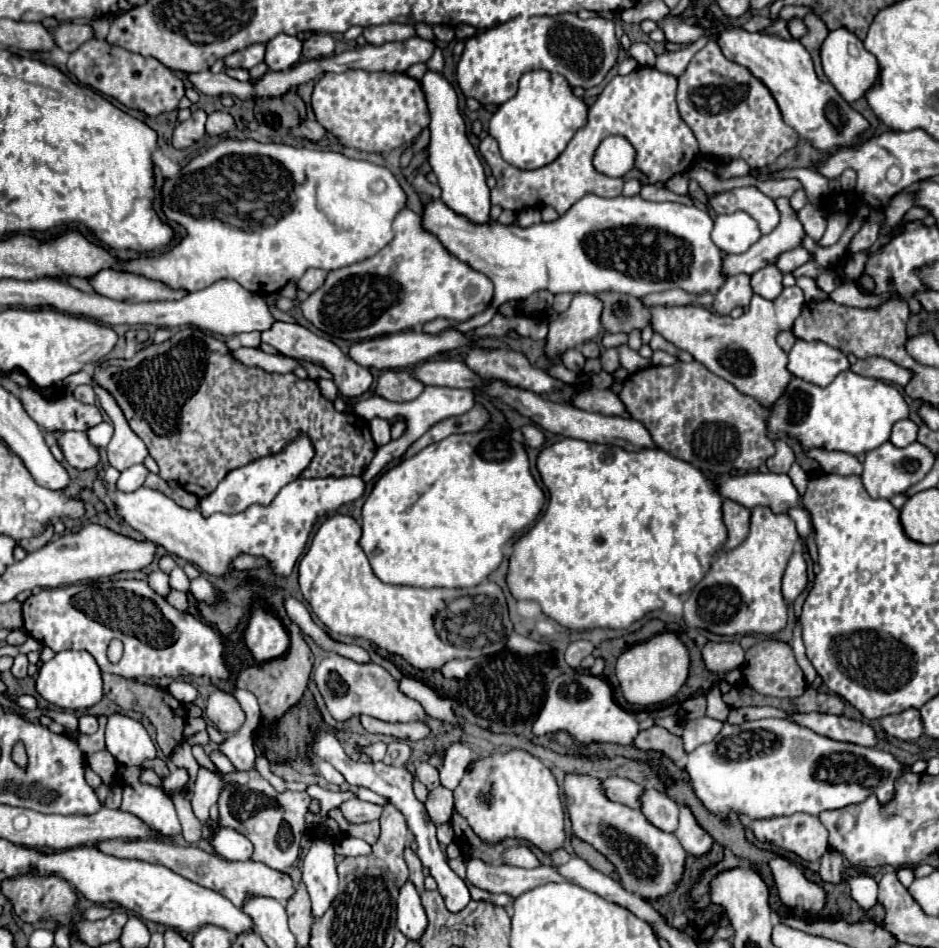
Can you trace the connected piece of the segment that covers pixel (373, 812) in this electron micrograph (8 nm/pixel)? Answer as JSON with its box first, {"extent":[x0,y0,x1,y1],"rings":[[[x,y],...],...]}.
{"extent":[339,797,381,823],"rings":[[[351,797],[347,801],[343,801],[339,805],[343,817],[349,823],[367,823],[367,821],[375,821],[381,815],[381,805],[373,805],[373,803],[365,803],[359,801],[357,797]]]}

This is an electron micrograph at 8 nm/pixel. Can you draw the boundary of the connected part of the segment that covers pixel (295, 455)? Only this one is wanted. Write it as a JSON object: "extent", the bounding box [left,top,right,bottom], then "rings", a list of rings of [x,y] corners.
{"extent":[199,437,313,515],"rings":[[[299,437],[277,455],[267,455],[249,465],[233,469],[211,495],[201,499],[199,509],[203,515],[213,515],[213,513],[241,513],[249,505],[269,505],[279,493],[279,489],[297,479],[299,473],[311,463],[311,459],[313,459],[313,445],[309,437]]]}

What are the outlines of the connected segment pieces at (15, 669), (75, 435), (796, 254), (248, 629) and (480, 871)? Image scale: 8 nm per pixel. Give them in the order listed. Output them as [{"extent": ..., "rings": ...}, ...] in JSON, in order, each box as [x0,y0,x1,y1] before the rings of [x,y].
[{"extent":[11,655,27,679],"rings":[[[17,655],[15,657],[15,663],[11,667],[11,673],[15,679],[25,679],[27,677],[27,655]]]},{"extent":[53,431,99,469],"rings":[[[55,431],[53,439],[61,447],[65,459],[75,469],[91,469],[99,465],[97,449],[85,439],[85,433],[79,431]]]},{"extent":[777,247,811,273],"rings":[[[797,247],[797,251],[787,251],[785,255],[781,255],[781,259],[777,259],[777,267],[783,271],[783,273],[791,273],[793,269],[805,265],[807,261],[811,261],[811,253],[803,247]]]},{"extent":[241,607,289,665],"rings":[[[263,607],[251,609],[247,625],[241,631],[241,641],[259,665],[283,657],[289,649],[289,633],[283,623],[277,615]]]},{"extent":[467,859,559,897],"rings":[[[471,859],[467,863],[467,879],[489,893],[507,893],[517,897],[541,883],[559,881],[555,868],[541,866],[533,871],[525,871],[519,867],[505,867],[501,863],[485,863],[481,859]]]}]

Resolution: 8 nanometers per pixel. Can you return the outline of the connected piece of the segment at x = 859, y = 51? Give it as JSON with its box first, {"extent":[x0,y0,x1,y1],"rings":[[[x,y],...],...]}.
{"extent":[821,29,879,103],"rings":[[[837,29],[827,35],[827,39],[821,47],[821,61],[823,61],[823,69],[825,69],[829,83],[849,103],[865,97],[865,93],[877,83],[877,77],[879,77],[877,59],[869,51],[865,51],[863,43],[855,35],[849,35],[849,31],[845,31],[845,29]]]}

